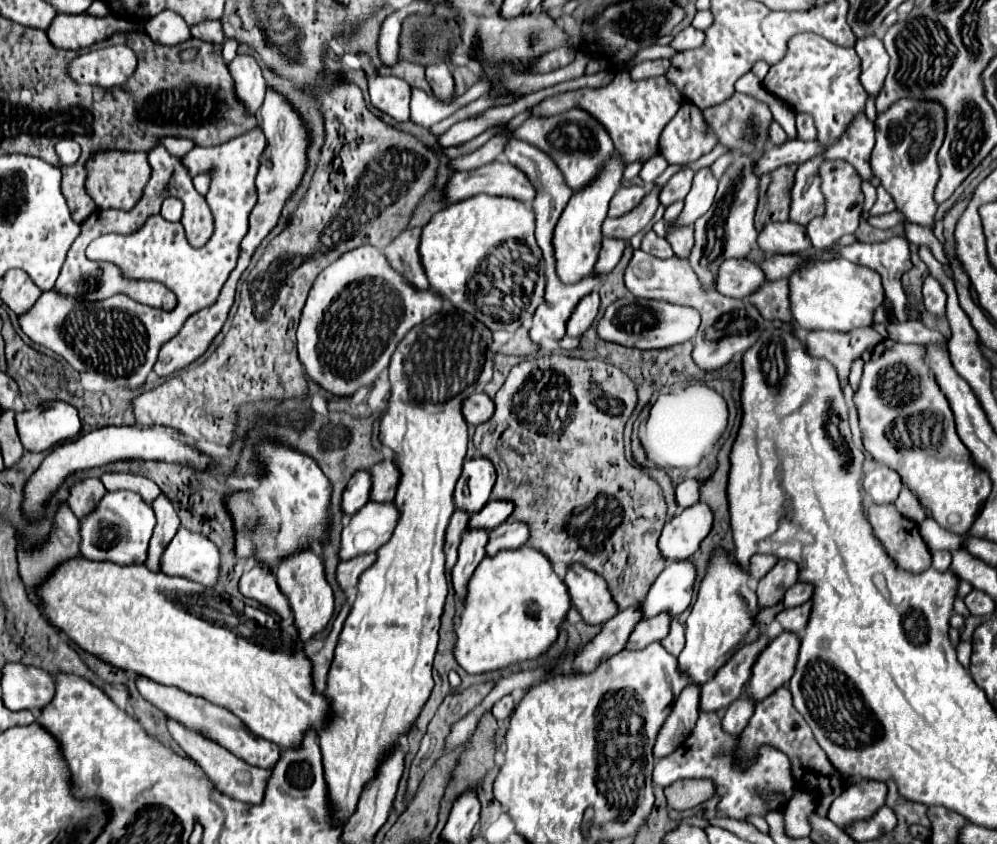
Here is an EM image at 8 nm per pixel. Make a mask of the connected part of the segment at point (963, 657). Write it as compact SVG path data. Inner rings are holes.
M961 641L956 647L956 654L958 661L964 665L964 667L968 667L972 655L972 642Z

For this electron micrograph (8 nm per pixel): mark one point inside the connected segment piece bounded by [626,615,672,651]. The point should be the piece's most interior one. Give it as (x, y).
(644, 633)

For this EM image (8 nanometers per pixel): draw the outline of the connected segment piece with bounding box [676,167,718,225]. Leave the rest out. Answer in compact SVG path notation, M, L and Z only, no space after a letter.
M710 167L700 169L694 175L692 189L690 189L690 193L686 195L686 201L684 201L686 203L684 211L682 211L682 215L678 217L676 223L678 225L692 225L700 215L704 215L714 201L716 187L718 187L718 179L714 177L712 169Z

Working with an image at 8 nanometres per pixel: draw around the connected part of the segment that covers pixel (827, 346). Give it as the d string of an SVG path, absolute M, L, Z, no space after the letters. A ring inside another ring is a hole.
M872 327L852 329L846 333L838 331L808 331L806 333L806 347L812 355L822 355L838 369L842 385L850 373L852 359L862 355L868 347L874 347L884 337L876 333Z

